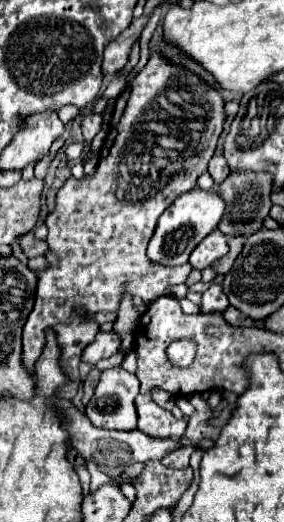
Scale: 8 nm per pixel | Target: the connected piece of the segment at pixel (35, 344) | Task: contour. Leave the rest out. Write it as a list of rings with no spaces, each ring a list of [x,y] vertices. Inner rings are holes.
[[[154,52],[148,64],[134,76],[134,80],[122,90],[116,98],[114,114],[110,120],[110,130],[100,148],[98,168],[92,176],[84,180],[68,178],[66,184],[58,190],[56,208],[46,218],[48,226],[48,254],[46,254],[46,270],[38,272],[38,288],[34,310],[30,312],[24,334],[22,334],[22,364],[28,374],[34,372],[34,364],[40,358],[46,346],[46,330],[56,334],[60,346],[60,368],[68,376],[68,384],[56,390],[56,396],[72,400],[80,386],[80,356],[82,350],[94,340],[98,332],[98,324],[90,318],[96,312],[116,312],[120,306],[122,292],[126,290],[132,296],[140,296],[144,302],[152,302],[166,294],[168,286],[176,286],[186,282],[192,266],[184,264],[180,268],[160,268],[152,264],[146,256],[148,240],[154,234],[160,214],[184,192],[196,186],[196,180],[202,172],[206,172],[208,160],[214,156],[218,138],[222,134],[222,126],[226,120],[224,98],[222,94],[204,82],[194,72],[188,72],[172,62],[168,62],[162,54]]]

